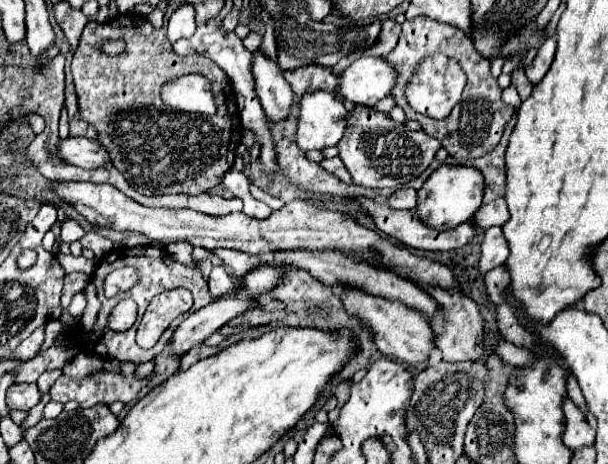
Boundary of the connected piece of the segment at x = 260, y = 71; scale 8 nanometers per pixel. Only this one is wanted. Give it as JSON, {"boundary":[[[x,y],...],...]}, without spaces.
{"boundary":[[[262,51],[252,53],[252,77],[256,85],[256,95],[262,103],[264,113],[272,121],[280,121],[288,115],[288,109],[294,101],[294,93],[284,81],[280,65],[266,57]]]}

